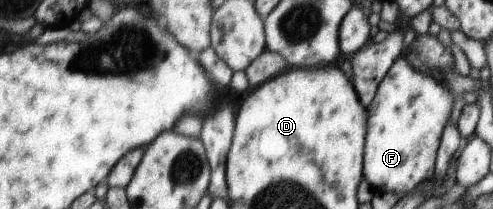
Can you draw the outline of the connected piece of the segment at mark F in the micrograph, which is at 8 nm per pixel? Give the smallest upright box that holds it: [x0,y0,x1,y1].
[363,56,453,193]

